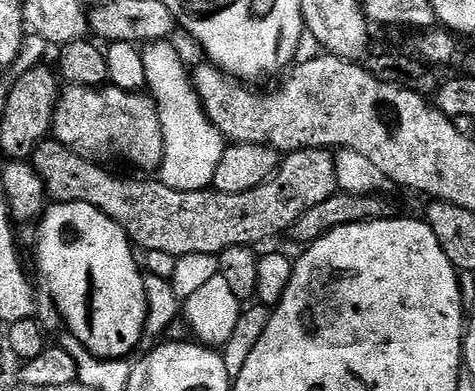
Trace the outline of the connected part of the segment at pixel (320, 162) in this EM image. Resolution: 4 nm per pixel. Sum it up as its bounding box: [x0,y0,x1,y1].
[32,139,338,259]

